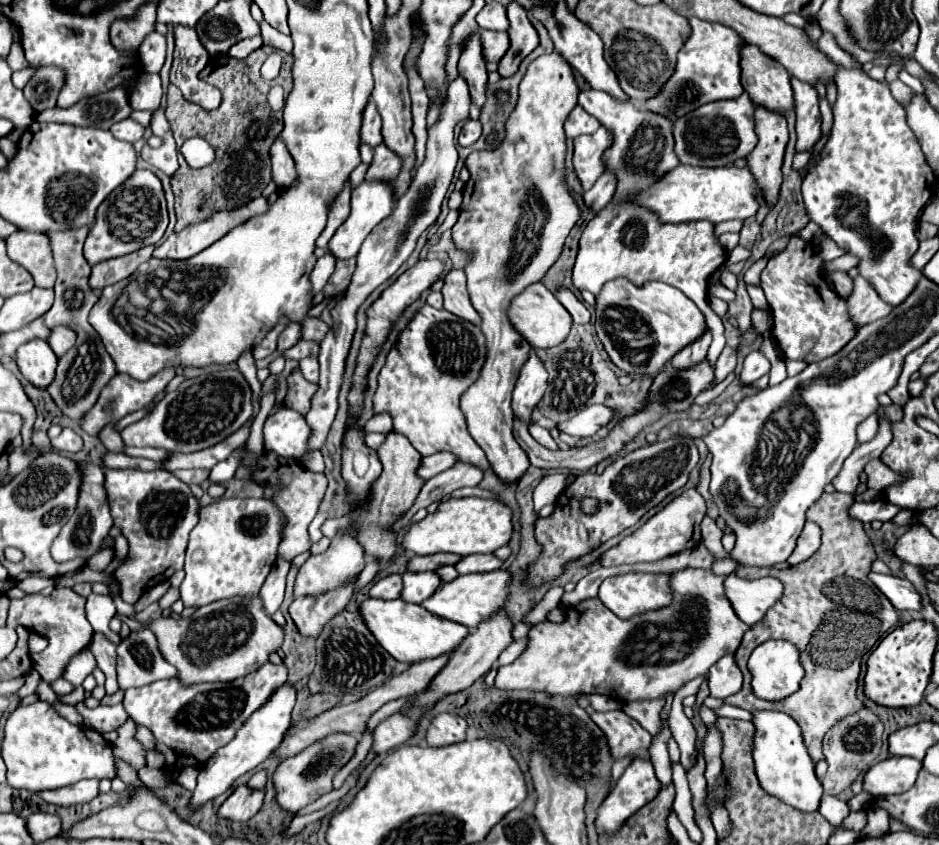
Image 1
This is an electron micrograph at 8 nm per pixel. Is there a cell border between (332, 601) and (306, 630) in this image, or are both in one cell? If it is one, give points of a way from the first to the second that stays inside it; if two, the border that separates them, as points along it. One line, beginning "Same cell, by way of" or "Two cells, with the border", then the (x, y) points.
Same cell, by way of (321, 619)

